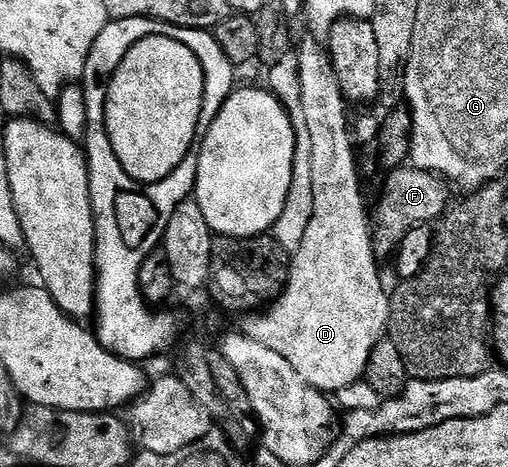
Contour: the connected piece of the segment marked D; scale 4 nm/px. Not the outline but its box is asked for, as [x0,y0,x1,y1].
[243,39,390,393]

